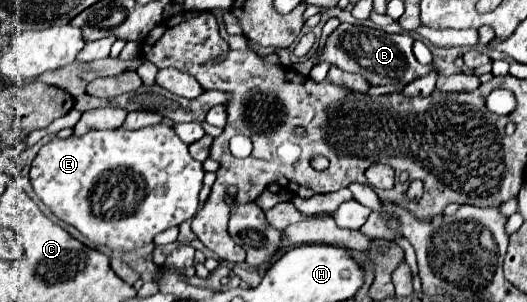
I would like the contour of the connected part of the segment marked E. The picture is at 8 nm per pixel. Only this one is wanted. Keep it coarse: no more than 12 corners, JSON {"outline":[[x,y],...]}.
{"outline":[[165,123],[53,139],[31,185],[125,253],[191,219],[201,163]]}

